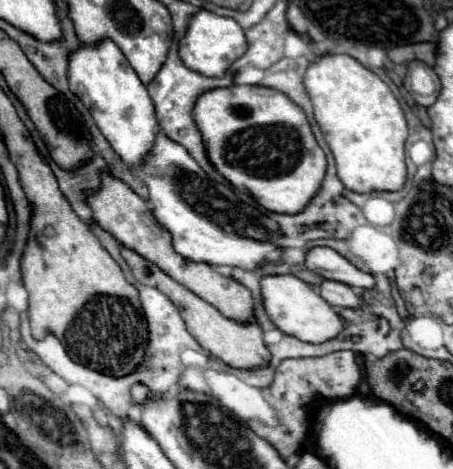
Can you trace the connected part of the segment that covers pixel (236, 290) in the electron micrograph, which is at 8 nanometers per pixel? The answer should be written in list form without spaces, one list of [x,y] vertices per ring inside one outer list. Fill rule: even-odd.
[[[104,175],[102,189],[96,195],[88,197],[88,205],[92,207],[98,225],[104,231],[108,231],[116,241],[120,241],[126,249],[140,253],[144,259],[152,261],[154,265],[160,265],[160,269],[164,269],[164,273],[168,273],[174,281],[180,281],[180,285],[192,289],[192,293],[204,297],[204,301],[208,301],[210,305],[216,305],[216,309],[220,309],[224,317],[232,317],[234,321],[254,321],[252,293],[236,279],[222,277],[208,263],[196,263],[178,255],[172,249],[172,235],[156,221],[150,203],[138,197],[124,181],[112,175]]]

